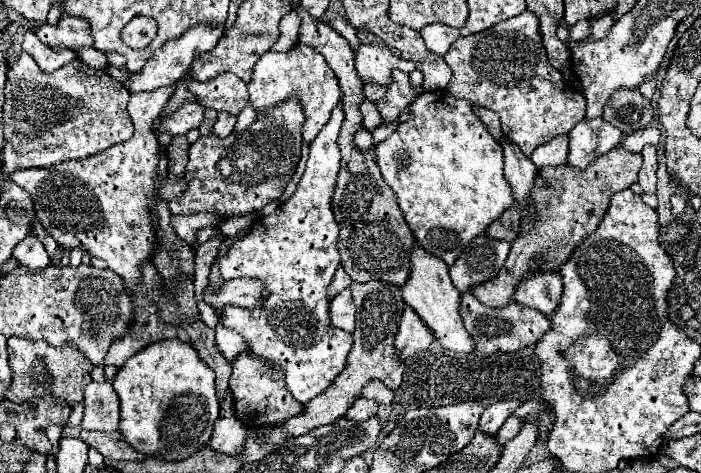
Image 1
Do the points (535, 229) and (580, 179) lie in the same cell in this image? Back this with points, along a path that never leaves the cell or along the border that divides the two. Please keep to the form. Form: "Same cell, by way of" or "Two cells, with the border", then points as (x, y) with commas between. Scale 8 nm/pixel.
Same cell, by way of (564, 209), (569, 192)

